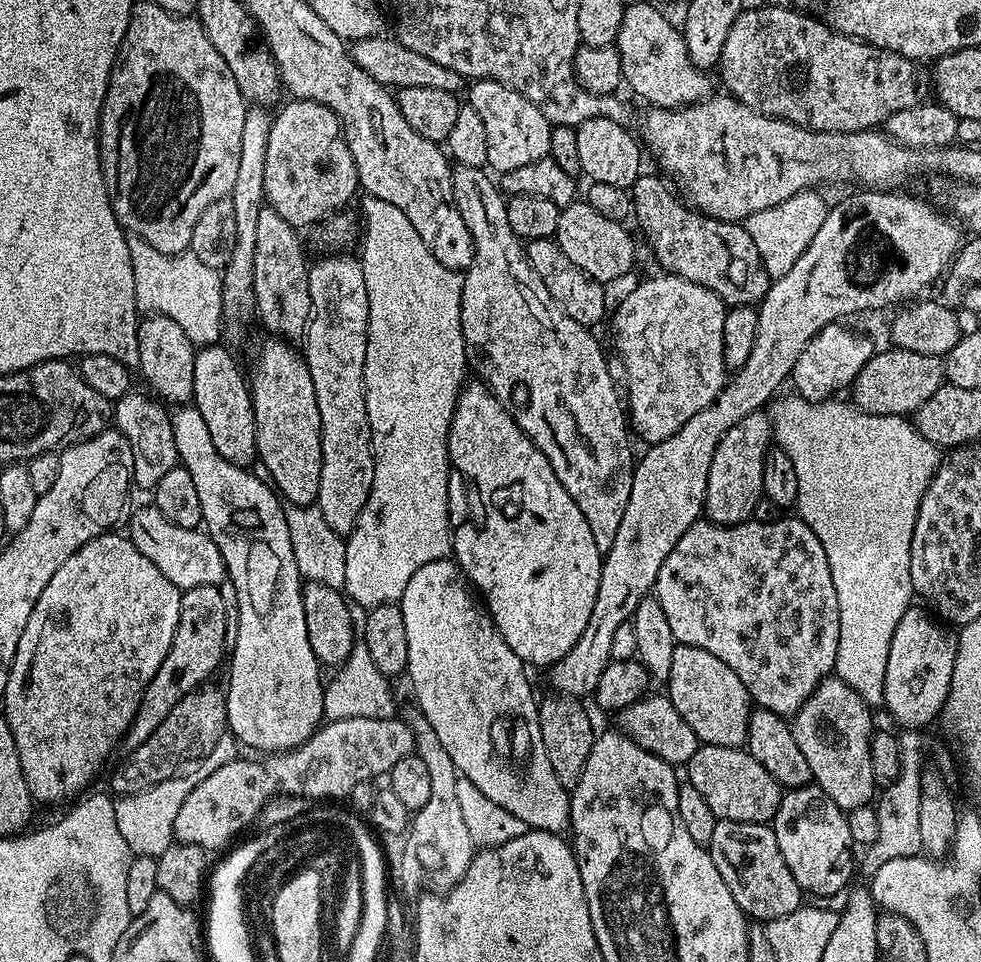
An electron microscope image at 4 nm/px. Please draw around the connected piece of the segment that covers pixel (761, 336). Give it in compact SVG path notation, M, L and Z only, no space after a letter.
M900 190L857 192L860 192L857 196L848 196L841 204L833 203L829 207L826 222L822 222L818 234L814 234L814 242L806 246L802 258L798 258L798 262L794 262L794 266L790 266L784 276L775 277L769 283L768 293L758 305L754 350L750 350L750 358L746 358L744 365L735 369L718 398L714 398L706 410L698 410L698 414L694 414L694 418L690 418L682 430L662 442L645 447L644 457L635 461L630 502L626 502L626 514L622 514L622 526L618 526L614 546L603 553L598 598L594 598L590 622L586 630L582 630L582 638L578 638L574 650L570 650L570 654L547 669L548 684L553 693L573 698L591 697L595 693L598 678L602 678L602 670L606 670L606 666L613 661L610 646L614 630L631 621L634 610L638 610L640 603L655 589L658 570L662 570L666 554L670 554L670 550L678 546L678 538L682 538L682 534L686 534L686 530L690 530L690 526L701 519L706 498L706 478L710 478L710 462L714 459L714 450L718 450L718 442L722 442L724 435L732 426L742 422L746 414L761 411L781 391L779 388L791 377L794 362L798 362L798 354L806 350L810 338L814 338L822 326L843 321L848 318L844 316L852 316L855 312L872 312L875 308L888 308L891 304L900 306L915 301L927 284L934 283L936 279L939 281L947 273L962 247L961 229L953 217L933 206L927 199L924 201L916 196L903 196Z

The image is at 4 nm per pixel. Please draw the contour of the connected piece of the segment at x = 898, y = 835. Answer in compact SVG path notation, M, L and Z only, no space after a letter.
M903 729L897 737L899 742L900 774L890 785L887 785L877 797L876 814L878 818L878 836L873 844L869 845L860 860L858 860L858 874L864 880L871 877L879 866L885 862L893 861L894 858L906 858L919 855L921 835L919 833L919 803L921 802L921 774L924 769L923 762L926 752L935 746L936 740L930 732L919 729Z

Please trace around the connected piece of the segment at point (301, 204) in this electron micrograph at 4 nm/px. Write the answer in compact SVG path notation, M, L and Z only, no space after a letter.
M295 98L287 101L289 104L279 113L273 115L272 125L270 126L270 140L266 142L266 178L264 182L264 198L267 207L272 208L278 214L282 214L282 218L286 218L286 222L290 222L290 226L297 230L304 230L307 224L311 226L319 225L320 221L333 215L337 210L343 209L344 204L351 198L360 188L360 179L358 178L358 170L354 166L354 158L350 154L350 146L344 140L344 129L340 126L340 119L334 114L334 110L330 110L326 106L322 106L313 100L298 100Z

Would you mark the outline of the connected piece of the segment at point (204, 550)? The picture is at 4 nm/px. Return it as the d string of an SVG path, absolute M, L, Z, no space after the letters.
M148 506L133 514L132 525L126 532L133 546L142 550L142 554L146 554L146 558L150 558L150 562L154 562L154 566L158 566L158 570L162 570L178 589L219 585L225 579L224 559L207 531L174 526L170 518L163 516L154 506Z

